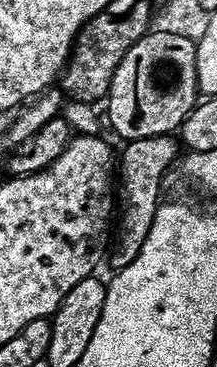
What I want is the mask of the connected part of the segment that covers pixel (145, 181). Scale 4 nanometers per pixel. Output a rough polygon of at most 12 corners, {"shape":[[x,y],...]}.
{"shape":[[165,134],[128,141],[107,252],[129,266],[148,237],[161,182],[181,146]]}

